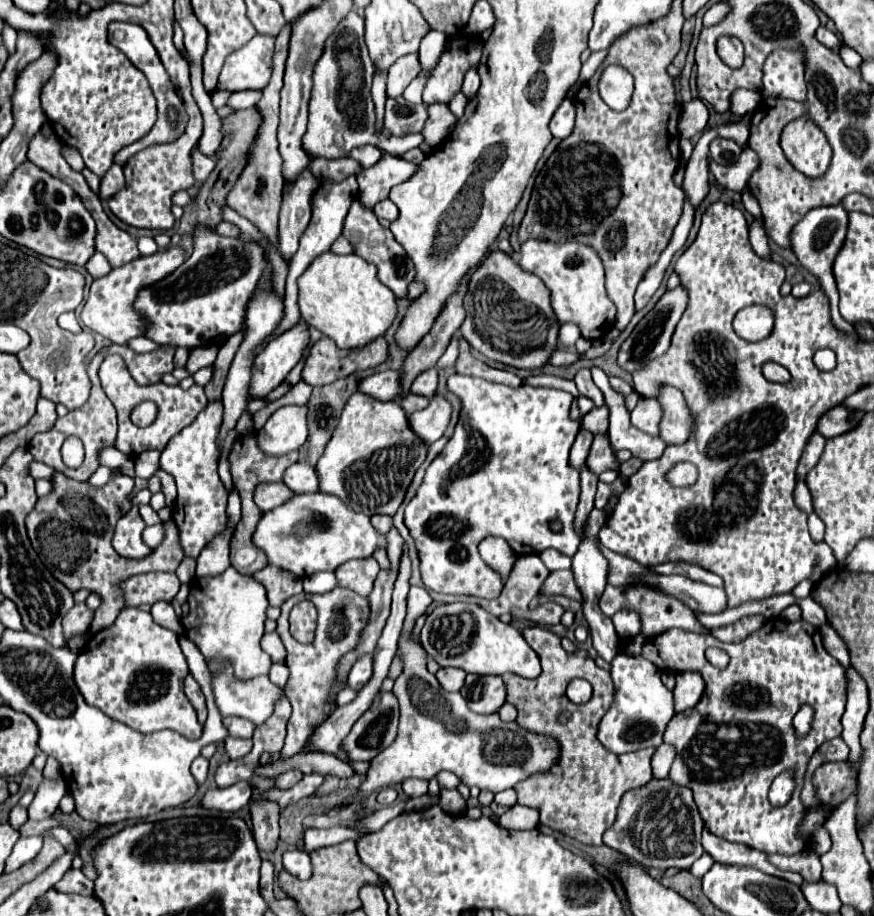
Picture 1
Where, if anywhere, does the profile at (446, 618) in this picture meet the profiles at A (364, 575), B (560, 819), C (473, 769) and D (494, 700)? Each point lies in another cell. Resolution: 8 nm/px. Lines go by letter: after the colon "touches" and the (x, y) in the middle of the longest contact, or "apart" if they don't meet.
A: apart
B: touches (534, 652)
C: touches (424, 650)
D: touches (485, 674)

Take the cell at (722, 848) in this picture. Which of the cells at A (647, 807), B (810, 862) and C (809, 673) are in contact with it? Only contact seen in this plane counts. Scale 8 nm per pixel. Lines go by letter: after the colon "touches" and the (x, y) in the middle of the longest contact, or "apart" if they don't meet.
A: touches (701, 840)
B: touches (782, 869)
C: touches (734, 842)

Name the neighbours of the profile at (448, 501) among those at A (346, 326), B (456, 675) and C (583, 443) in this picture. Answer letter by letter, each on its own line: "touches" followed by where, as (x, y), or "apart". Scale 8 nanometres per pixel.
A: apart
B: apart
C: touches (570, 451)

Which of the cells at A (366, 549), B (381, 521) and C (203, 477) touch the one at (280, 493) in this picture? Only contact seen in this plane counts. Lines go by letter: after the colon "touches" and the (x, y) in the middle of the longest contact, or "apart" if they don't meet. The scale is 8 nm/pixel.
A: touches (278, 505)
B: apart
C: apart

